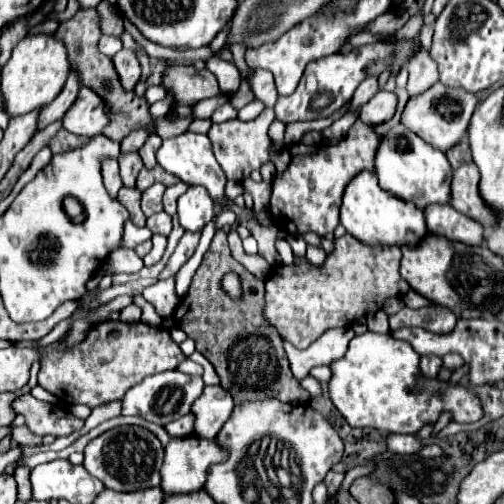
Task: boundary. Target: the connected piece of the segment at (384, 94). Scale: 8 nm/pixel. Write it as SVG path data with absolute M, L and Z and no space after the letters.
M378 91L368 103L362 105L360 121L366 125L380 125L394 117L396 113L396 95L388 91Z

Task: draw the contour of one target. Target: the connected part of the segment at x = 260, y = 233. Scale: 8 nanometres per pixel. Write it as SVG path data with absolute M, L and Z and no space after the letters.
M228 199L227 210L231 210L236 213L236 215L242 219L242 225L246 225L246 227L252 231L254 239L258 241L258 253L260 253L260 255L262 255L262 257L264 257L272 267L282 265L282 259L280 259L280 255L278 255L278 251L276 251L276 247L274 247L278 227L276 227L274 223L272 223L272 225L268 225L268 227L258 225L254 219L250 219L248 208L240 208L230 199Z

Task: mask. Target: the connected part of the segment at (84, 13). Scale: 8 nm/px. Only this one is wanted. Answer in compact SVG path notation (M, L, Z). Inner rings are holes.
M80 9L72 19L62 21L58 25L54 37L62 39L66 51L68 51L70 67L78 73L78 79L82 81L82 85L90 87L106 103L106 115L110 115L110 123L104 127L102 135L120 143L130 131L134 131L138 127L152 125L146 99L138 97L134 91L126 91L120 85L120 79L118 79L112 59L106 57L104 53L100 53L100 49L98 49L98 41L102 37L102 31L100 31L100 15L96 9Z

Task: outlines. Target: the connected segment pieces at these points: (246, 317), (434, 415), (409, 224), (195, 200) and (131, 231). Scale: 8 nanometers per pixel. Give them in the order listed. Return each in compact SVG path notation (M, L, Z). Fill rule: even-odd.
M218 231L212 239L210 249L206 251L206 255L202 259L202 265L198 267L196 275L192 277L192 285L190 285L186 297L178 303L178 307L174 311L174 321L190 339L196 341L196 349L214 365L214 369L220 377L220 385L232 395L236 405L244 403L244 401L262 401L268 397L280 399L282 403L308 403L310 393L306 389L302 389L298 379L292 375L286 351L282 347L282 337L278 335L278 331L274 327L270 327L270 323L266 323L266 317L262 315L262 307L264 307L264 281L258 281L254 275L250 275L230 255L230 249L226 243L226 233ZM226 273L236 273L240 277L242 299L236 303L222 289L222 277Z
M370 331L356 335L348 345L346 355L334 361L330 367L332 367L332 379L328 383L328 391L330 391L330 397L336 409L344 415L350 427L372 427L372 429L388 431L388 433L412 433L414 435L424 425L428 423L434 425L442 413L450 413L452 421L456 423L476 423L478 419L484 417L482 401L478 399L478 395L462 387L460 383L440 381L438 377L426 379L426 383L422 383L420 355L410 347L410 343L392 339L390 335L380 335L380 333L370 333Z
M360 171L352 183L346 185L340 205L340 223L366 245L416 245L428 233L422 209L380 189L372 171Z
M188 187L178 199L178 219L186 231L200 233L214 217L214 203L204 187Z
M128 219L126 227L124 227L124 235L122 235L122 249L134 249L136 245L148 241L150 237L152 237L152 233L148 231L148 227L136 227Z

